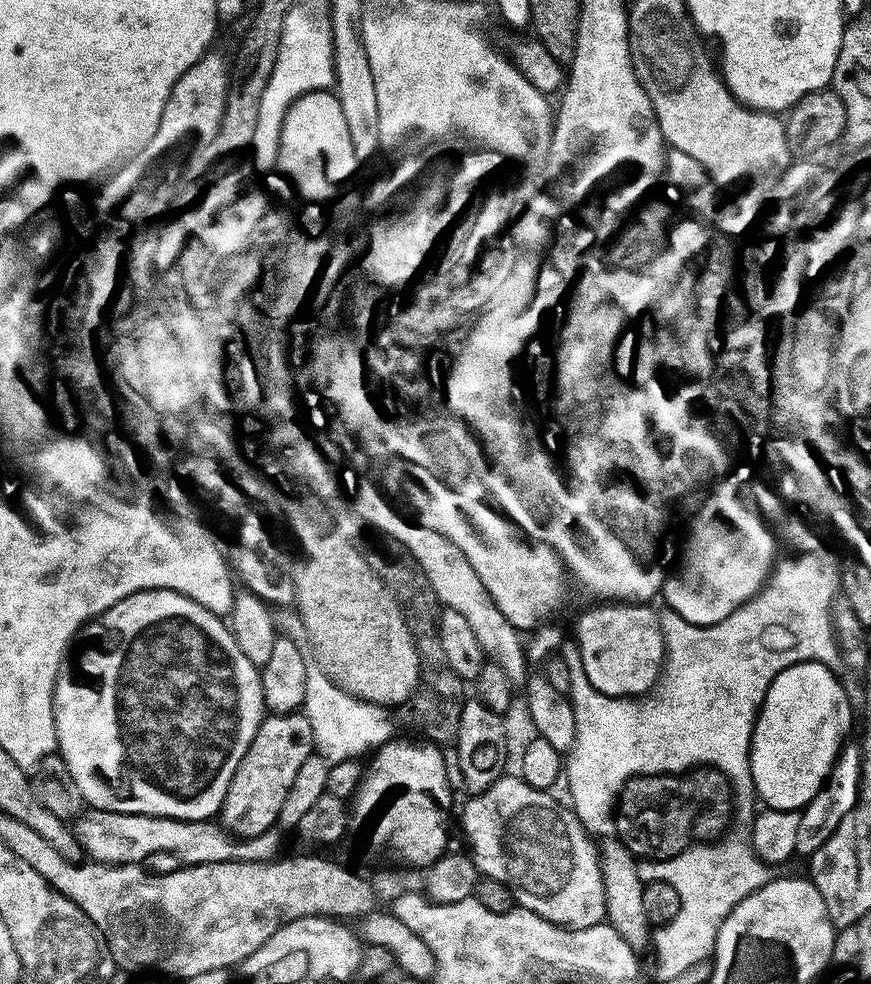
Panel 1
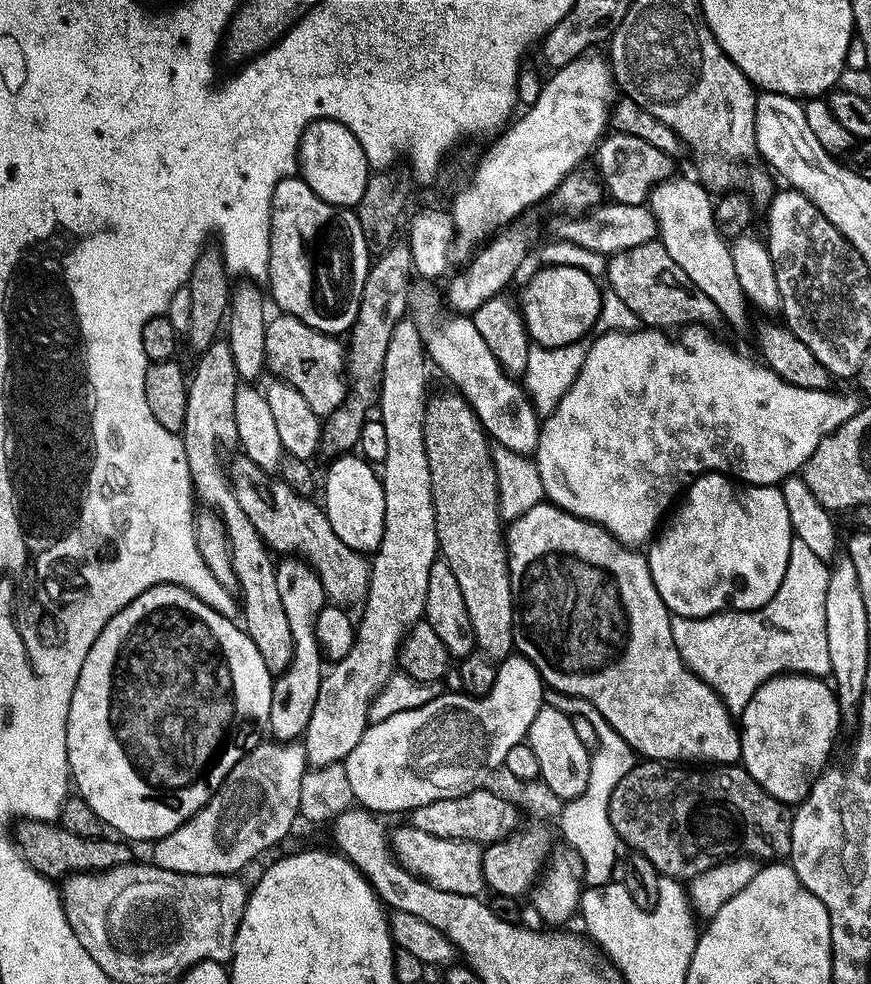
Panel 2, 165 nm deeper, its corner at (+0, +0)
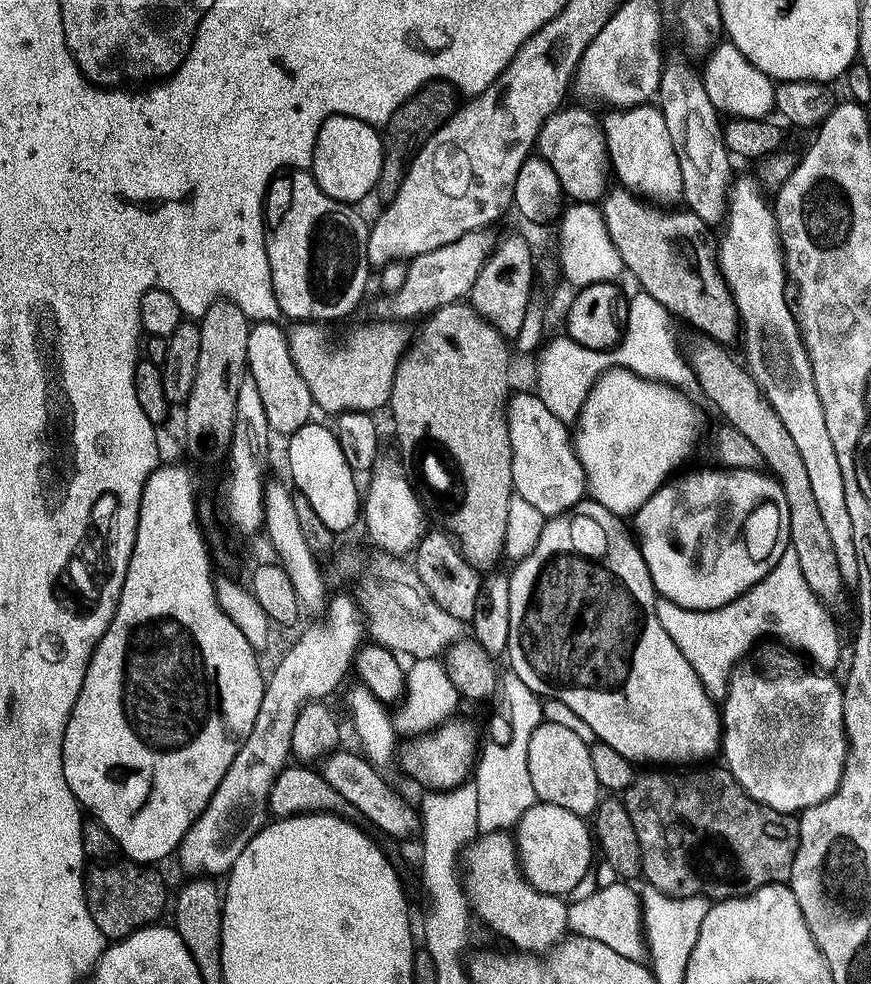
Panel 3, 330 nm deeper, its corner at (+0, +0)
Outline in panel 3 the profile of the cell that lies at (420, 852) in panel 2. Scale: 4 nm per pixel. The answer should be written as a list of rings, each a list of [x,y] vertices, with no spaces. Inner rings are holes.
[[[496,829],[477,836],[468,845],[462,857],[462,879],[464,892],[468,895],[468,907],[492,932],[497,932],[504,940],[513,944],[513,949],[524,954],[544,954],[565,939],[569,931],[568,904],[559,895],[540,893],[527,880],[520,868],[519,850],[515,835],[511,831]]]

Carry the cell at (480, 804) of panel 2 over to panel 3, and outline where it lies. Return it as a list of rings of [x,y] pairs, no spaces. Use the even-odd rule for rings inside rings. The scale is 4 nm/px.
[[[337,750],[323,757],[318,771],[357,812],[360,811],[374,827],[396,840],[404,840],[407,836],[416,836],[421,831],[421,816],[415,807],[412,808],[398,796],[394,789],[383,780],[381,773],[369,763],[367,757],[359,751],[344,752]]]

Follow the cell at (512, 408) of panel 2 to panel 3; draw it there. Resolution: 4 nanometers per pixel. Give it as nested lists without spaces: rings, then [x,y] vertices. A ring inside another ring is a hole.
[[[515,391],[509,397],[507,406],[513,491],[515,495],[526,499],[545,518],[565,515],[585,497],[585,472],[578,461],[569,427],[554,418],[540,396],[528,392]]]

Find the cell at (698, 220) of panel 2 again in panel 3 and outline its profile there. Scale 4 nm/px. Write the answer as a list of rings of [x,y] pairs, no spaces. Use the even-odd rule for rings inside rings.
[[[652,104],[640,105],[638,107],[617,109],[609,111],[605,120],[601,121],[601,128],[604,131],[604,140],[607,142],[609,163],[613,173],[617,174],[617,180],[629,192],[646,199],[647,201],[670,206],[681,197],[682,177],[678,163],[678,157],[674,151],[672,139],[666,126],[666,120],[659,107]]]

